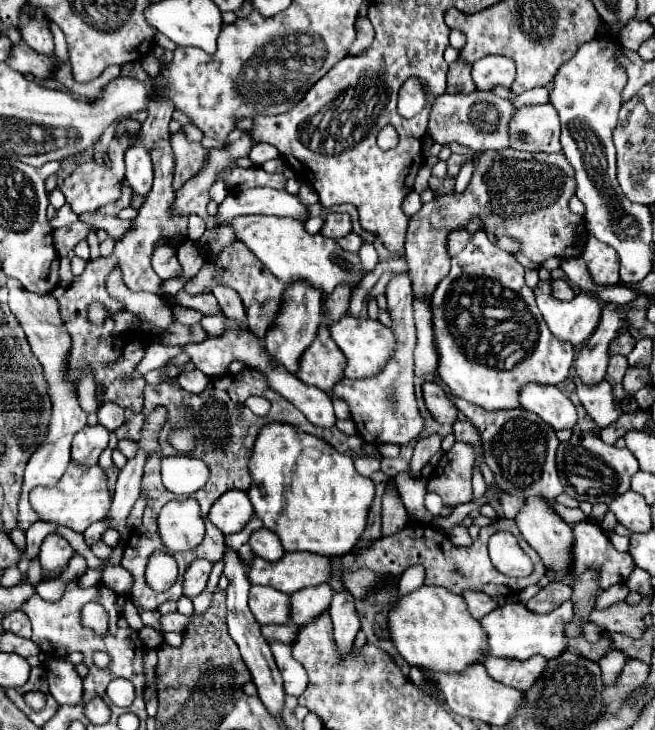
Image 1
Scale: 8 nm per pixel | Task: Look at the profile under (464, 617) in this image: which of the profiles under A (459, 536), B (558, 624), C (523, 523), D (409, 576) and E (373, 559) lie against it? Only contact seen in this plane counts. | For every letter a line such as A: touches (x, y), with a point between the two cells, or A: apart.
A: apart
B: touches (485, 636)
C: apart
D: touches (411, 590)
E: touches (445, 587)

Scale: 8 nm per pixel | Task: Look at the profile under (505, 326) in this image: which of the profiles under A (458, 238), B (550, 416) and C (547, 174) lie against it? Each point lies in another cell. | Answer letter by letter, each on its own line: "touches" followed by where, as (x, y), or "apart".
A: touches (466, 245)
B: touches (532, 383)
C: touches (443, 278)

